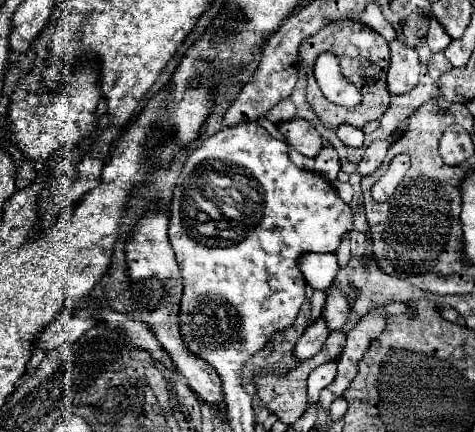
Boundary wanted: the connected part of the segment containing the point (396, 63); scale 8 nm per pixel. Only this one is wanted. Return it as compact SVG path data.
M399 39L389 43L391 47L391 65L387 73L387 87L393 95L411 91L419 81L419 57L417 51Z

